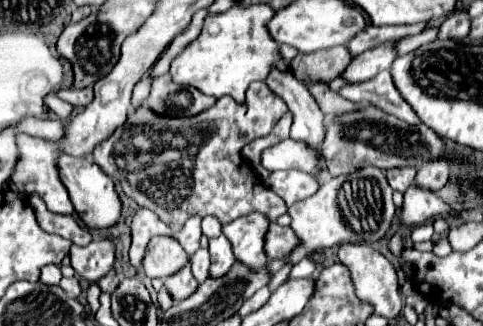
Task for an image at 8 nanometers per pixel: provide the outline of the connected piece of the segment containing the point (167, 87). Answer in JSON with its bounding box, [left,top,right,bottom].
[146,75,214,117]

